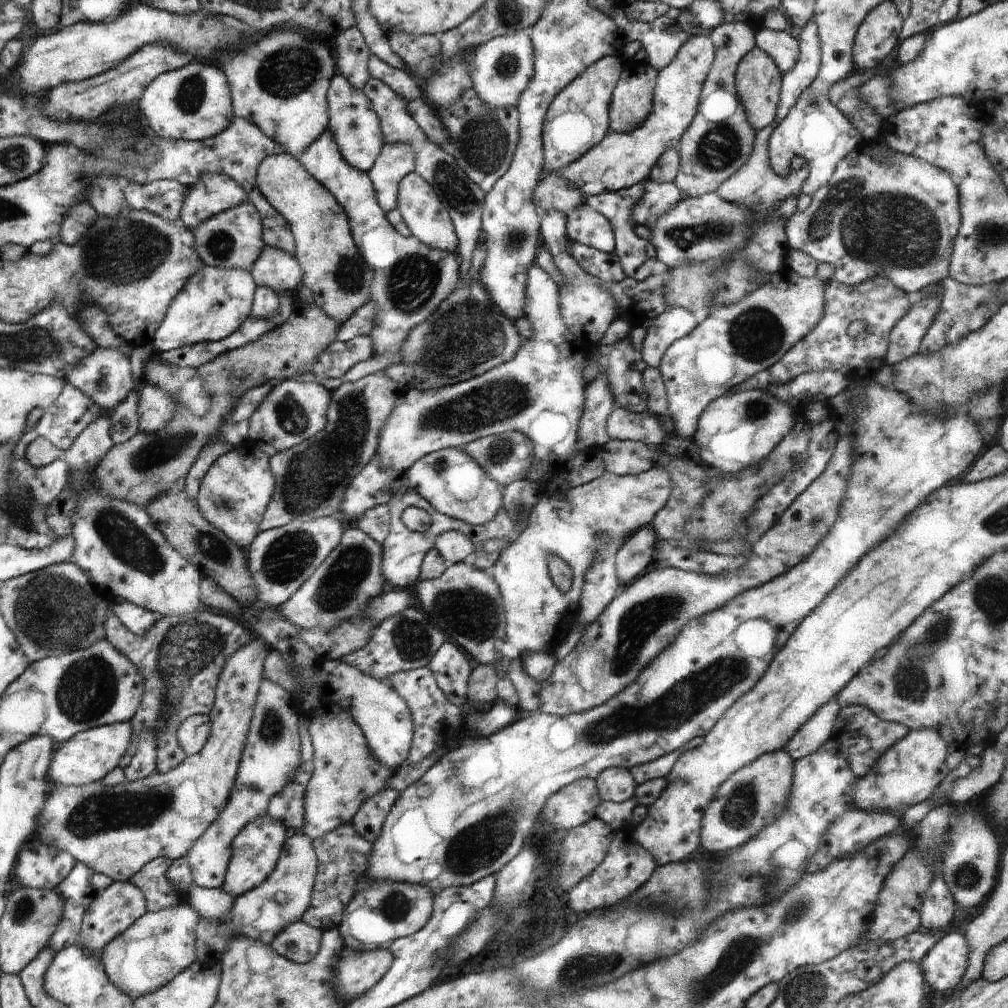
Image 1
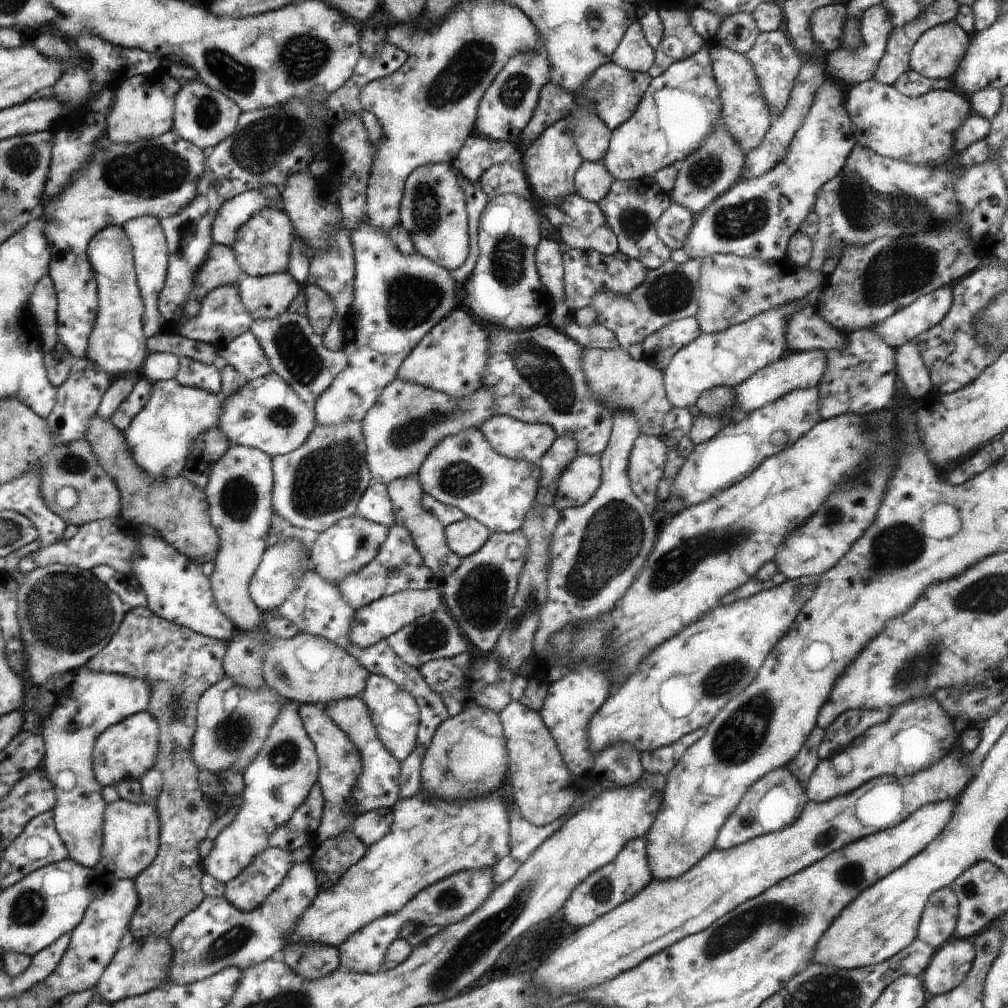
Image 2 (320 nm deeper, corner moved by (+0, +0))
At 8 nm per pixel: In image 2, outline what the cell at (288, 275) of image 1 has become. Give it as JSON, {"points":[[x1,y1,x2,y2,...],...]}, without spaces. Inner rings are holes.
{"points":[[288,272,264,277,243,276,238,289,240,299,253,320,280,316,300,292,300,286]]}

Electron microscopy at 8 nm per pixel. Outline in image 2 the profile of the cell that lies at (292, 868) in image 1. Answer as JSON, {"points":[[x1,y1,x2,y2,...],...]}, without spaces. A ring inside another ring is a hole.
{"points":[[301,858,292,866,282,885,268,896,263,905,251,912,232,906,225,897,206,897,198,909,192,910,168,934,174,950,166,979,172,984,192,984,234,966,241,972,260,964,288,946,296,924,318,897,315,870,311,863]]}

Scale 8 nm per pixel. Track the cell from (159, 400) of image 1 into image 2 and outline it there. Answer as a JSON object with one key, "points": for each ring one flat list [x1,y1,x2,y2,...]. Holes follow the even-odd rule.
{"points":[[175,379,154,382,150,401,123,432,132,458,152,478,181,476,192,454,192,442,208,428,218,427,222,405,220,396,202,388,182,386]]}

